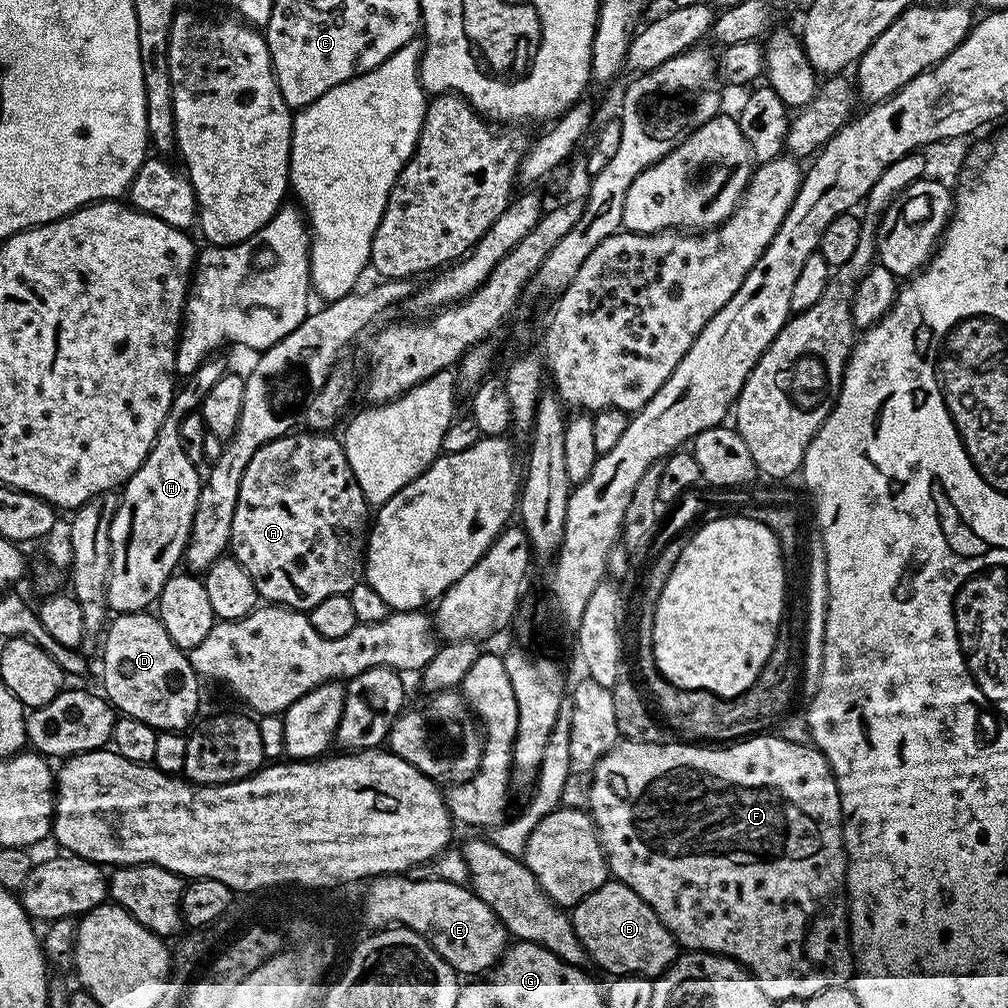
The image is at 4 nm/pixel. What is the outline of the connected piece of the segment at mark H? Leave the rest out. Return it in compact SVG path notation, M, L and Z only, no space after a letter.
M220 355L207 356L200 363L195 374L187 382L181 383L184 384L181 388L179 385L175 389L170 410L158 430L156 441L152 443L147 458L142 462L139 470L128 479L128 483L123 485L122 491L119 493L120 505L116 508L114 522L110 526L112 557L106 586L108 607L113 613L143 612L151 609L159 601L166 582L179 569L176 567L179 566L180 559L184 556L184 547L186 549L189 547L194 510L198 506L198 494L202 483L202 472L198 465L190 462L190 458L186 458L186 450L182 450L180 423L182 418L186 418L190 413L199 409L210 386L214 386L214 382L218 382L218 378L222 378L224 373L229 371L230 364L228 364L227 358Z

